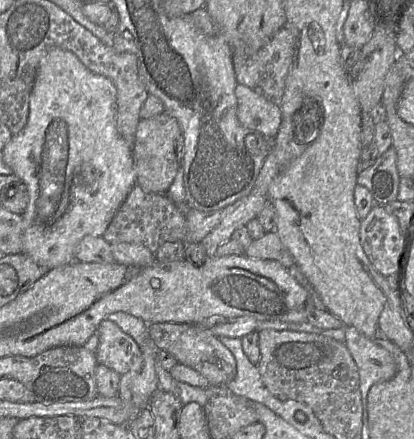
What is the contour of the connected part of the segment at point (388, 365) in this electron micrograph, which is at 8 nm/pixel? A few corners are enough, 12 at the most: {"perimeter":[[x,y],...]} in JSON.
{"perimeter":[[354,327],[343,344],[358,370],[361,401],[392,379],[397,365],[387,349]]}

